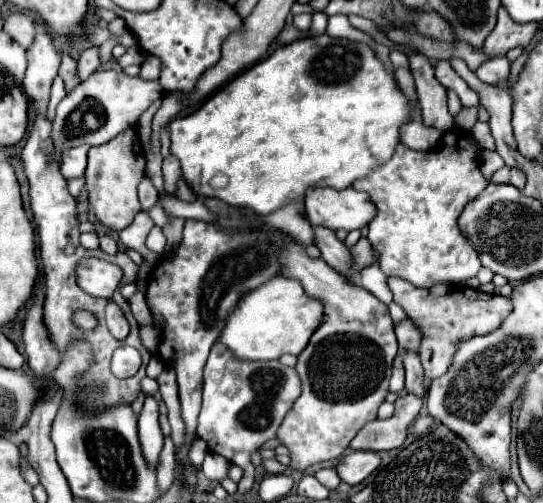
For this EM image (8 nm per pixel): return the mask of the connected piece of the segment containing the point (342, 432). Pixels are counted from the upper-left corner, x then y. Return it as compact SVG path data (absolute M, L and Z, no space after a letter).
M294 242L284 250L286 252L282 252L282 276L300 280L304 290L324 304L324 324L312 334L310 344L298 356L296 364L296 370L302 380L302 394L286 414L282 426L278 428L278 438L290 450L290 468L296 472L306 472L314 464L340 458L350 446L352 438L358 434L358 430L366 422L376 420L378 406L386 400L388 394L392 360L398 354L398 342L394 336L394 324L388 314L388 306L382 304L374 294L370 294L362 286L348 284L348 280L344 280L336 270L332 270L322 258L310 258L300 242Z

